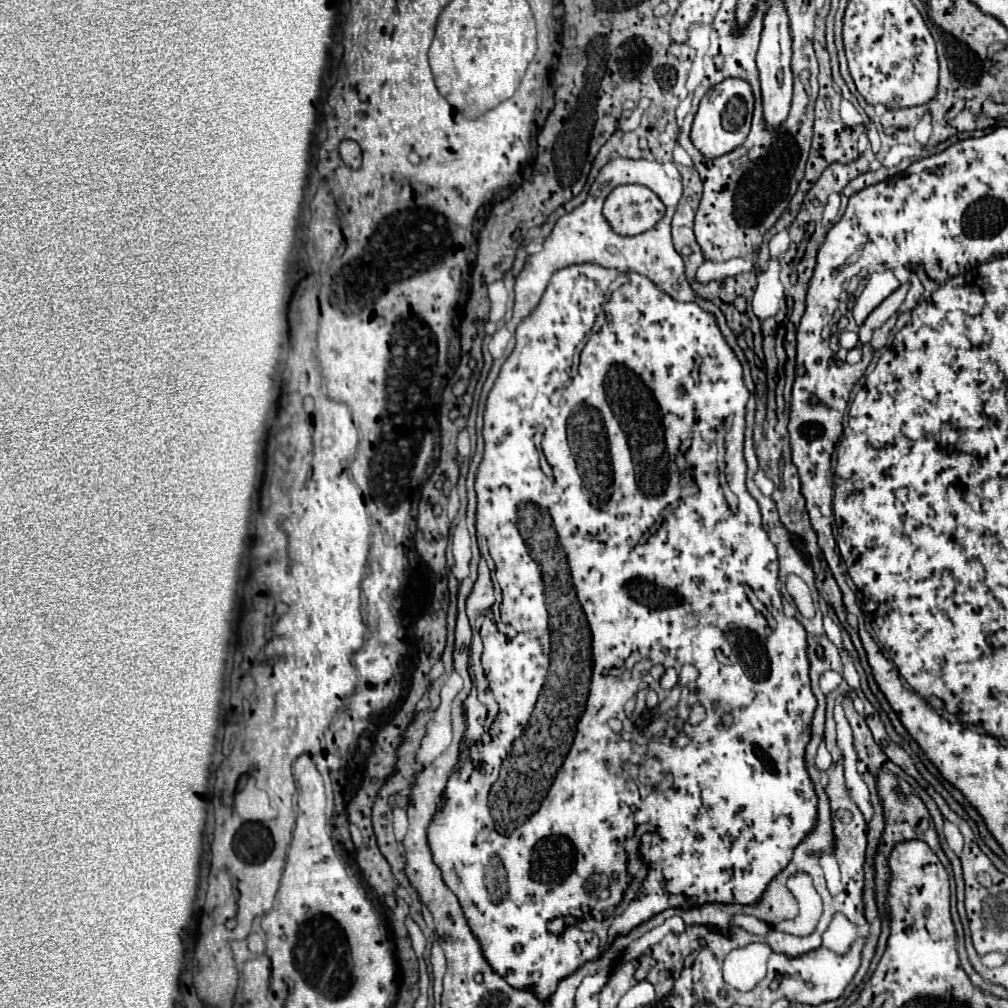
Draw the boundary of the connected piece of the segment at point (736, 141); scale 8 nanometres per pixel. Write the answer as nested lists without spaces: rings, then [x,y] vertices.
[[[728,77],[722,83],[714,85],[710,89],[710,93],[706,93],[702,97],[698,113],[692,123],[690,139],[704,157],[712,159],[712,157],[730,153],[732,149],[740,147],[744,143],[744,139],[748,137],[752,111],[754,111],[754,95],[752,95],[750,83],[744,79],[738,79],[738,77]]]

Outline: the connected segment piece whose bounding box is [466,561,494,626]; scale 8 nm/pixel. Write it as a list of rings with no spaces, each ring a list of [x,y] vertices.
[[[484,562],[478,565],[478,579],[474,583],[474,589],[466,599],[466,613],[470,624],[474,626],[482,614],[484,614],[494,603],[494,586],[490,581],[490,575],[484,567]]]

